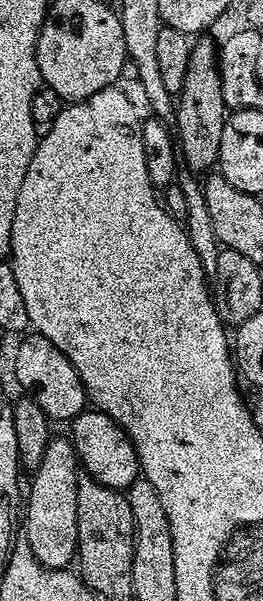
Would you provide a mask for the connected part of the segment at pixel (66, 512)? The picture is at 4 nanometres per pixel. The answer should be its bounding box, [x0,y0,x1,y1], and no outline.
[23,435,82,569]

